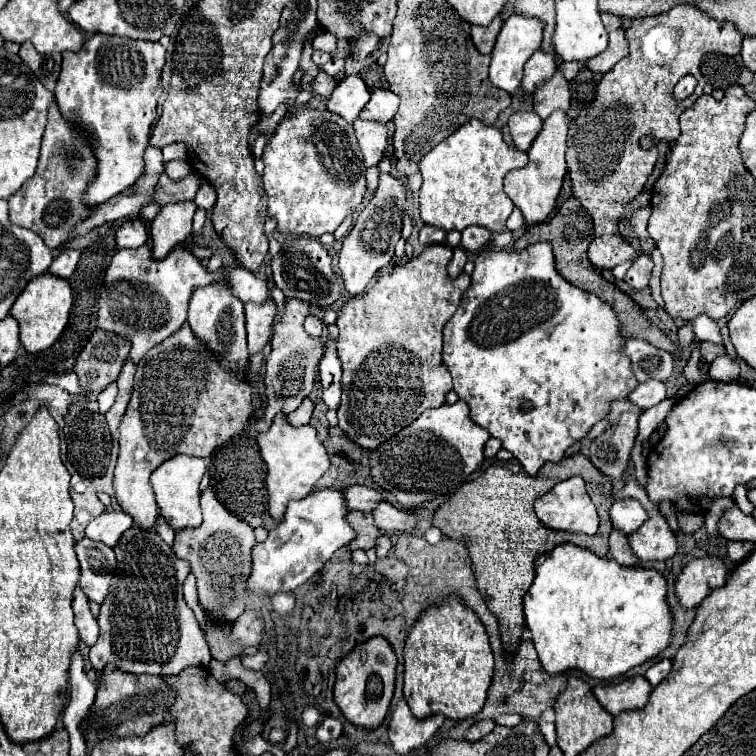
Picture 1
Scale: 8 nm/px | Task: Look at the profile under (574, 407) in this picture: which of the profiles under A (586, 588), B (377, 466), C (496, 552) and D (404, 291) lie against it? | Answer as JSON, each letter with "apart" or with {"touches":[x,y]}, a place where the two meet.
{"A":"apart","B":{"touches":[472,419]},"C":{"touches":[538,469]},"D":{"touches":[442,331]}}

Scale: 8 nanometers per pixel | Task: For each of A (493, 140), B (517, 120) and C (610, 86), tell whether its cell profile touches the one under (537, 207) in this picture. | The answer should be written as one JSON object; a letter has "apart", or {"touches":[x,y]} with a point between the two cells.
{"A":{"touches":[507,174]},"B":{"touches":[535,136]},"C":{"touches":[568,129]}}

